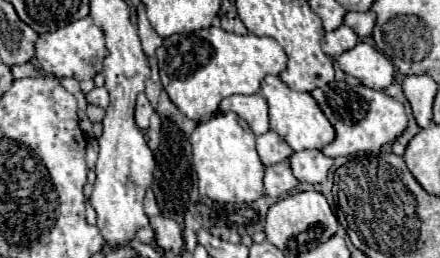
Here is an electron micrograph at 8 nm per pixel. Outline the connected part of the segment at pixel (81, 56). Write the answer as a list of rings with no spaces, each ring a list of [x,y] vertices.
[[[91,16],[75,20],[51,34],[45,34],[35,44],[35,58],[45,74],[53,74],[57,78],[75,78],[79,82],[91,80],[95,74],[99,74],[105,56],[107,56],[107,46],[103,30],[95,26]]]

